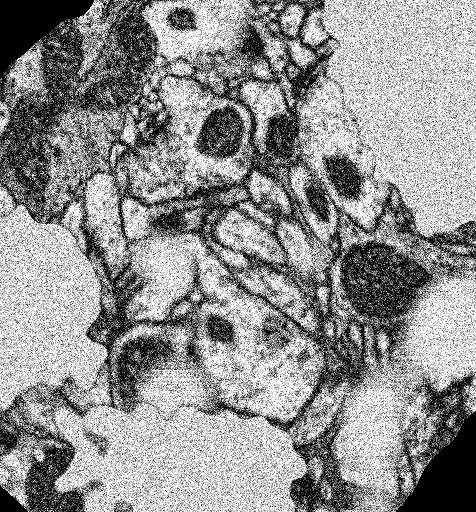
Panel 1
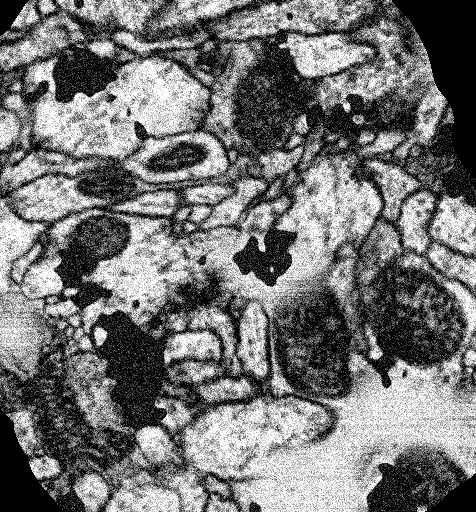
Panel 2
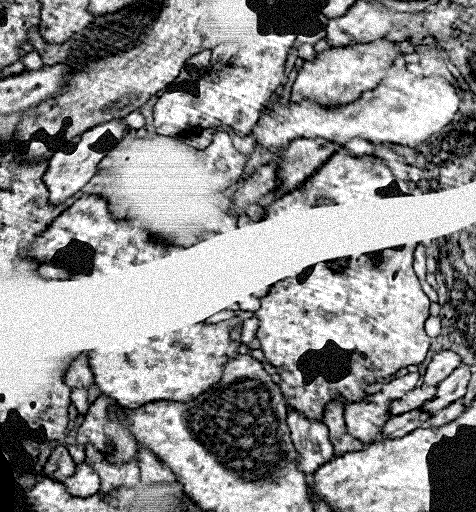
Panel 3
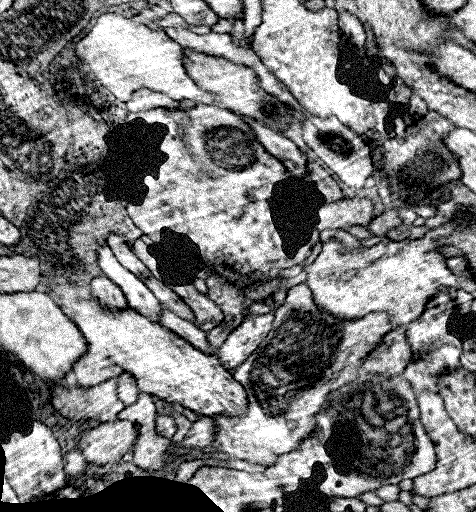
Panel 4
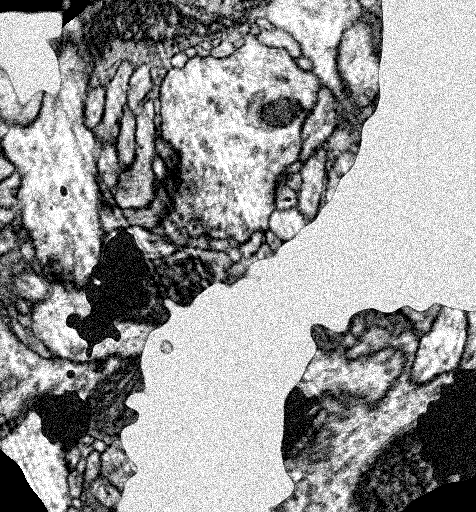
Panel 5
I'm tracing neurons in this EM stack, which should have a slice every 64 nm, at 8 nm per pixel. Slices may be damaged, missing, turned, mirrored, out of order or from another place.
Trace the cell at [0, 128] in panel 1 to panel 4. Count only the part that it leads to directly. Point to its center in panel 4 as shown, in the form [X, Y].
[4, 231]

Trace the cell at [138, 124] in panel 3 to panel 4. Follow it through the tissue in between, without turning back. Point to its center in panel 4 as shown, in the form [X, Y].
[417, 107]

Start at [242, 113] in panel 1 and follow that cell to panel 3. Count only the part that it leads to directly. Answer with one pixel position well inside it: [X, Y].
[342, 306]

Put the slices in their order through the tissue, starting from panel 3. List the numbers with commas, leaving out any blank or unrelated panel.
3, 5, 4, 2, 1

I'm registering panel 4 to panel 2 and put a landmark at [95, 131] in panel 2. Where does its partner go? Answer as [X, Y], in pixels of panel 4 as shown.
[299, 72]

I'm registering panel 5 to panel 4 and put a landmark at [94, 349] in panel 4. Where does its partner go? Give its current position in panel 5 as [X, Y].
[30, 136]

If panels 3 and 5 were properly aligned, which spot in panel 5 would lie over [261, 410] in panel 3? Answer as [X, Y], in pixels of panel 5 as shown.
[179, 270]

